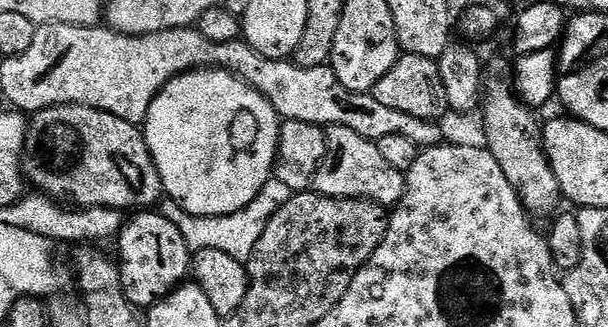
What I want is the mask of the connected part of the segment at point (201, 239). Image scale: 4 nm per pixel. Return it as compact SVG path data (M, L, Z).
M271 179L264 189L257 195L255 201L234 214L221 215L218 218L200 218L198 216L181 216L177 222L184 237L186 247L193 253L204 249L218 249L228 253L233 259L243 263L249 260L252 249L260 239L261 233L267 227L268 221L278 211L279 207L286 204L294 194L283 182Z

